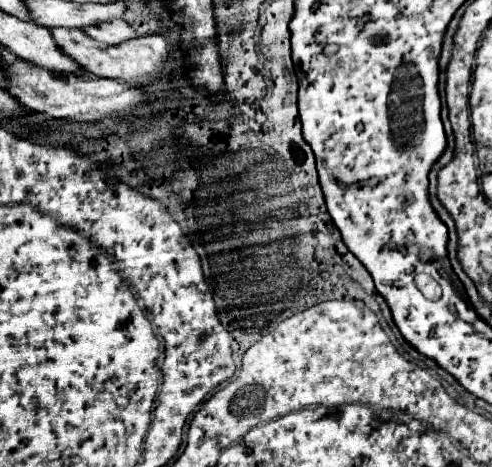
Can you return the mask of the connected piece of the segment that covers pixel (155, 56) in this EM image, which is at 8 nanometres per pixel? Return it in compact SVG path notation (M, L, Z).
M53 29L53 37L57 37L57 45L69 53L79 65L85 65L85 71L97 75L97 77L109 77L109 79L119 79L125 83L135 83L141 77L157 75L165 63L167 63L167 41L163 33L153 33L153 35L143 35L135 37L129 41L123 41L121 45L101 45L87 37L81 29Z

